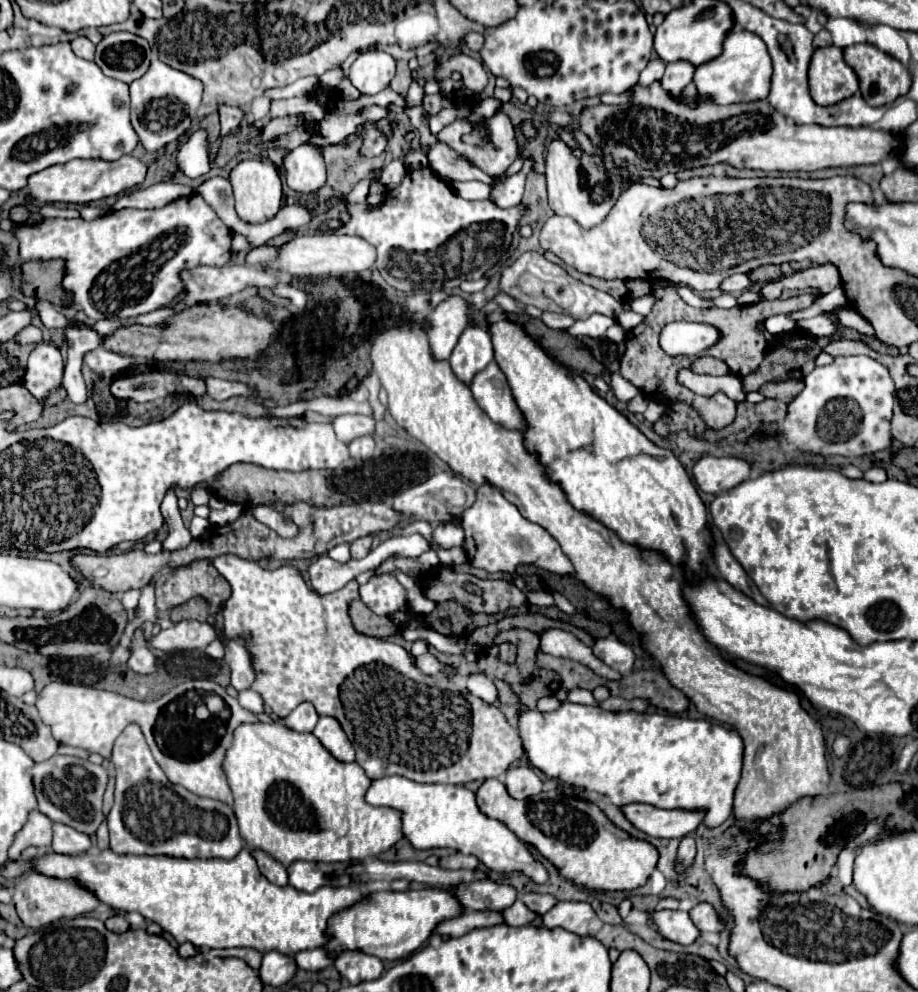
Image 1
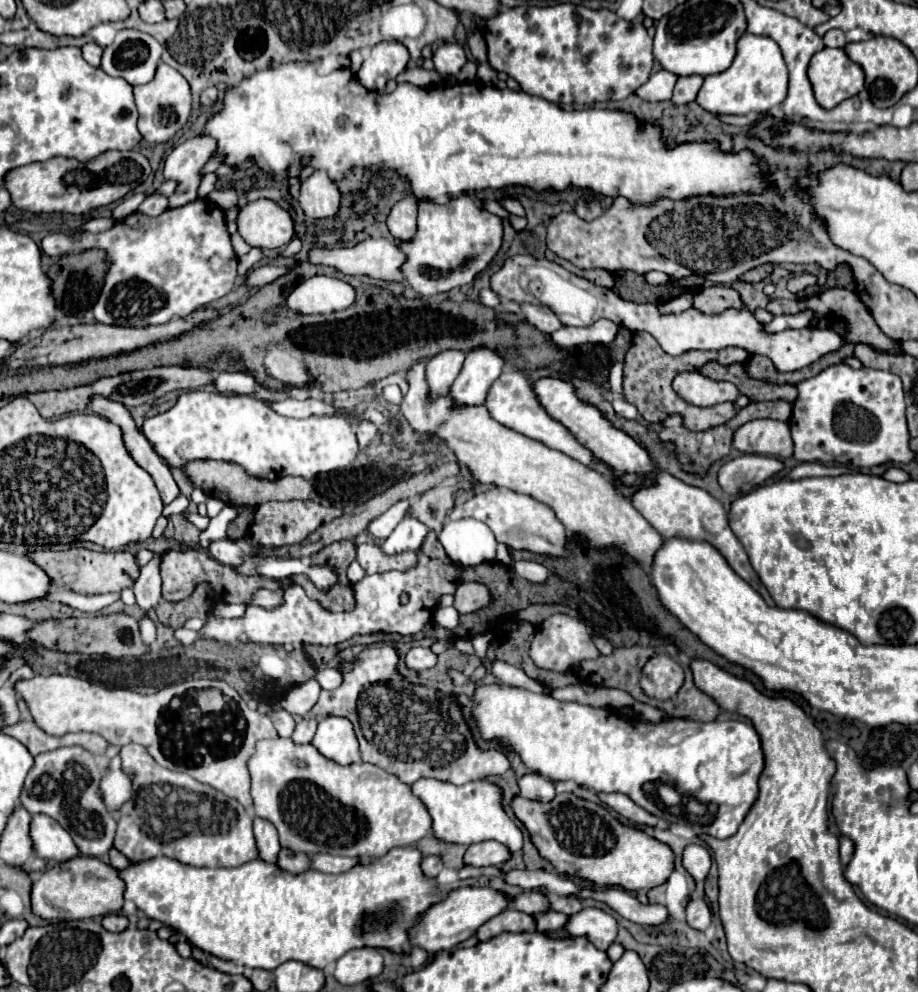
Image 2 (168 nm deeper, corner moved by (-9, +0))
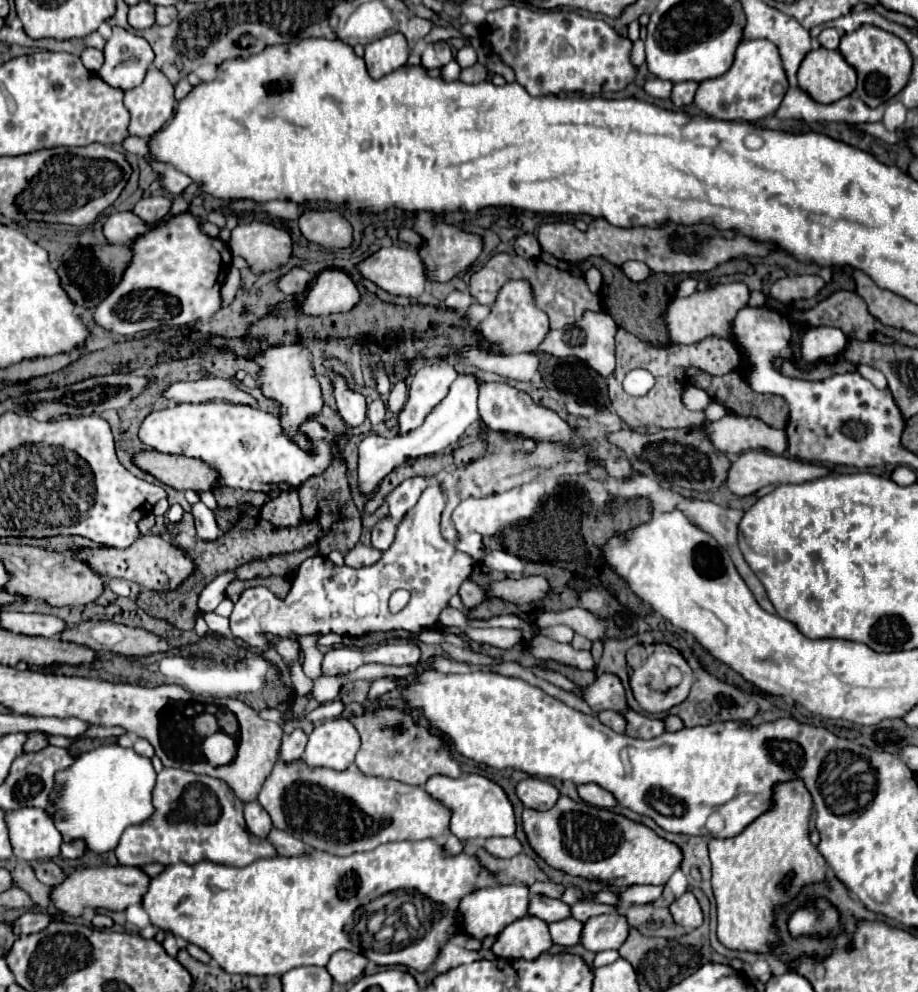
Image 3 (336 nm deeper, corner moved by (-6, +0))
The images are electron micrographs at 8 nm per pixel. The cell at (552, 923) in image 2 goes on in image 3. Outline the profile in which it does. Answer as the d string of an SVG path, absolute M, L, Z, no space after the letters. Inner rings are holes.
M567 918L567 920L561 920L561 922L549 924L549 930L551 930L551 938L553 938L555 944L571 948L571 946L575 946L575 944L581 942L583 922Z

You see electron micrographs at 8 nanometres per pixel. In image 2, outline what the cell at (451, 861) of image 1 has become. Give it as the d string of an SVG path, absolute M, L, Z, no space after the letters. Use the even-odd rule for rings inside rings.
M494 840L488 842L480 842L480 844L472 844L468 846L466 854L464 854L464 864L466 866L498 866L502 862L506 862L510 858L508 850Z

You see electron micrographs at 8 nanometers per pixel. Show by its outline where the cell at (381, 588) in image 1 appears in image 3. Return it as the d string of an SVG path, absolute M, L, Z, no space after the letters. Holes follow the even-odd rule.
M435 480L425 488L419 502L397 524L391 548L385 550L373 566L355 570L349 566L335 566L329 558L315 556L307 558L299 566L295 584L285 600L275 598L273 592L265 586L247 588L239 602L235 602L233 614L229 618L233 636L243 638L251 646L267 650L269 646L263 638L263 632L277 636L289 636L289 632L297 632L299 636L317 632L363 636L387 630L407 630L417 634L425 628L433 628L441 610L469 578L475 564L471 556L457 552L455 544L441 538L439 520L443 510L445 494L439 480ZM395 588L409 588L411 602L401 612L391 614L387 600Z

